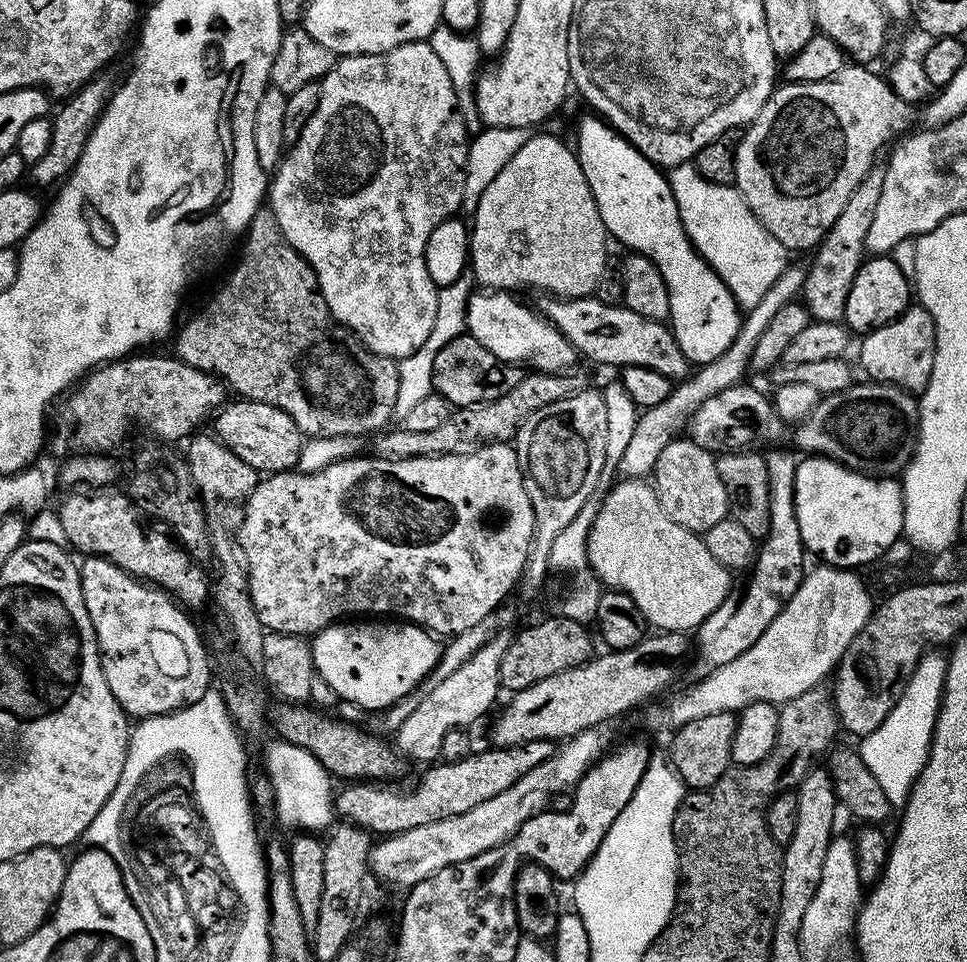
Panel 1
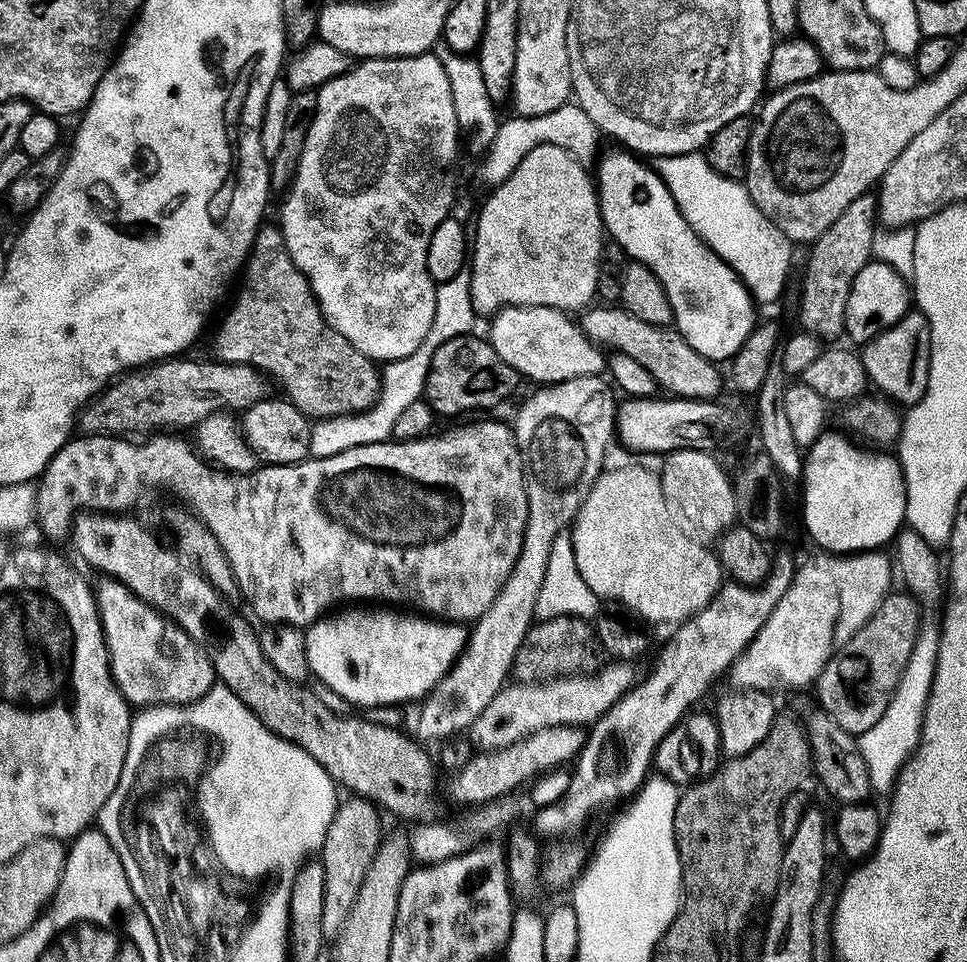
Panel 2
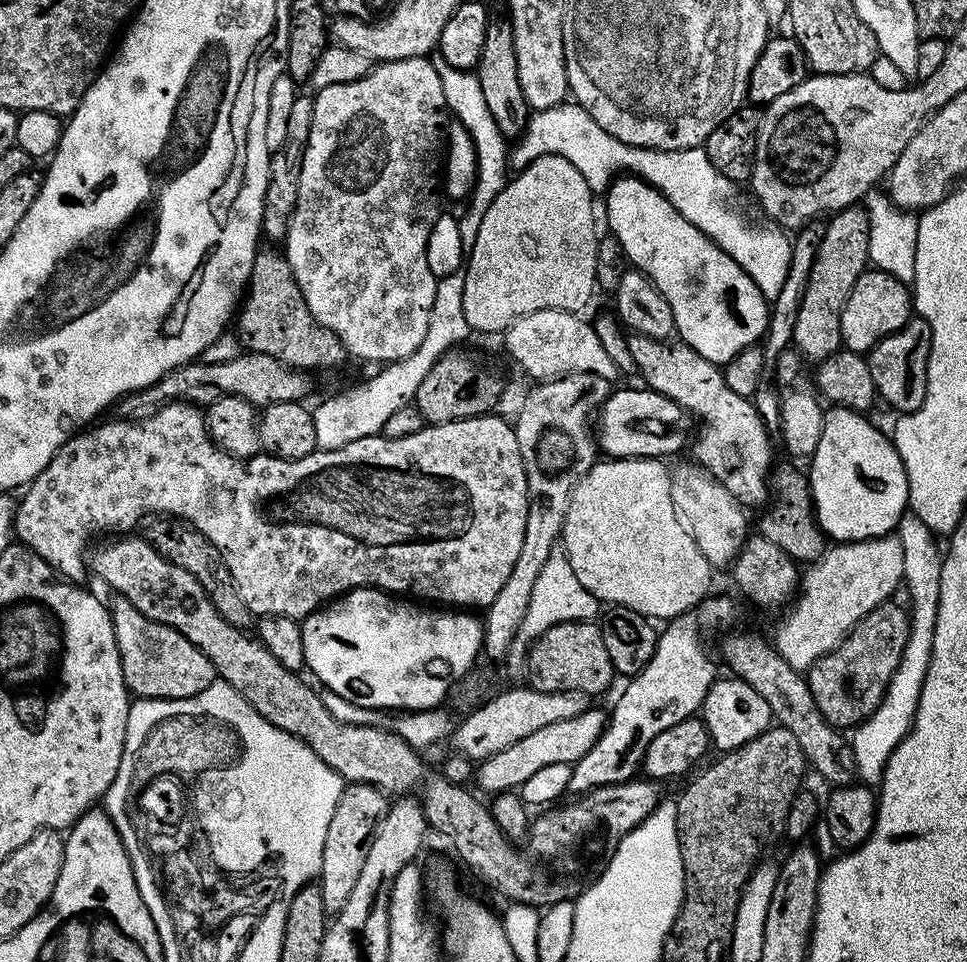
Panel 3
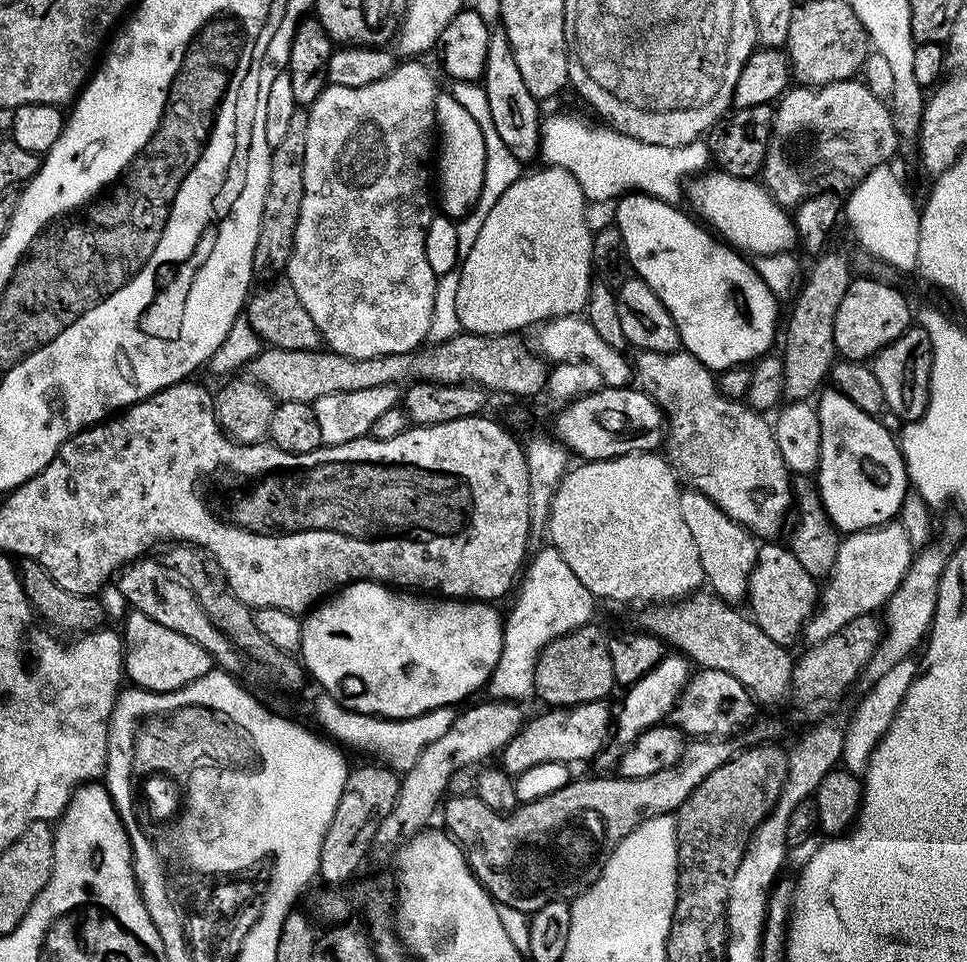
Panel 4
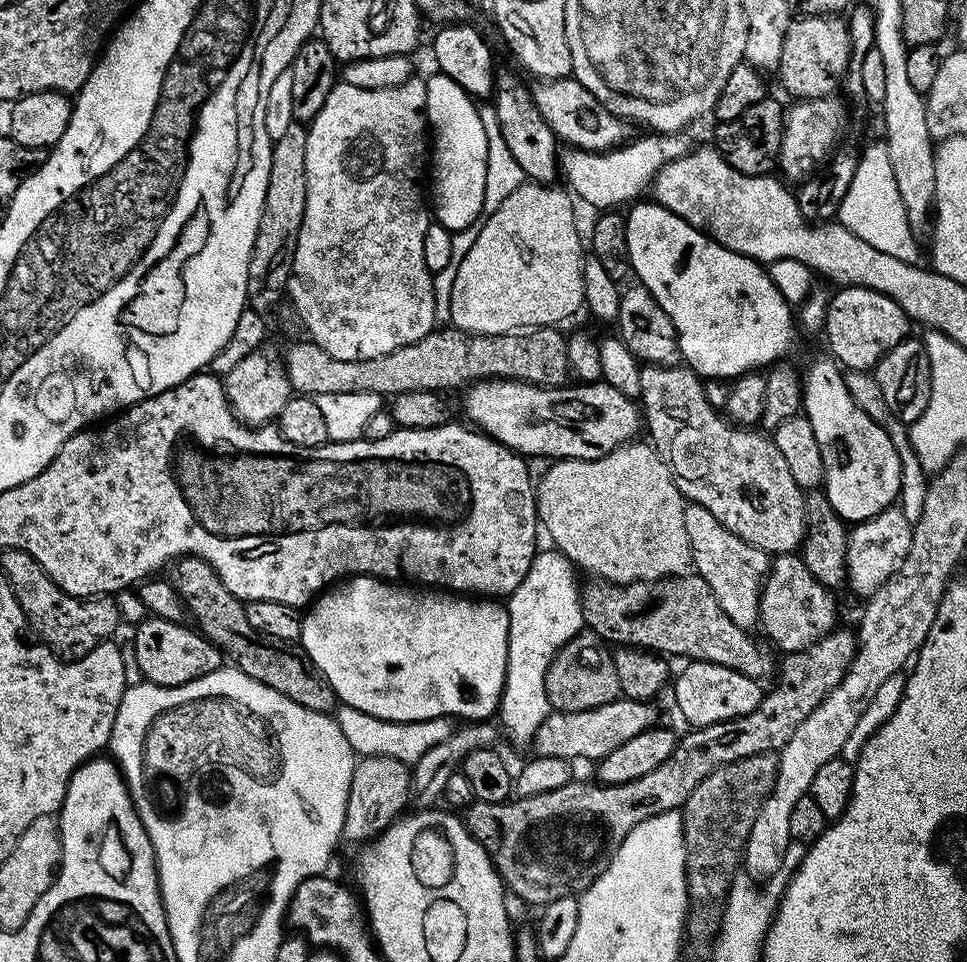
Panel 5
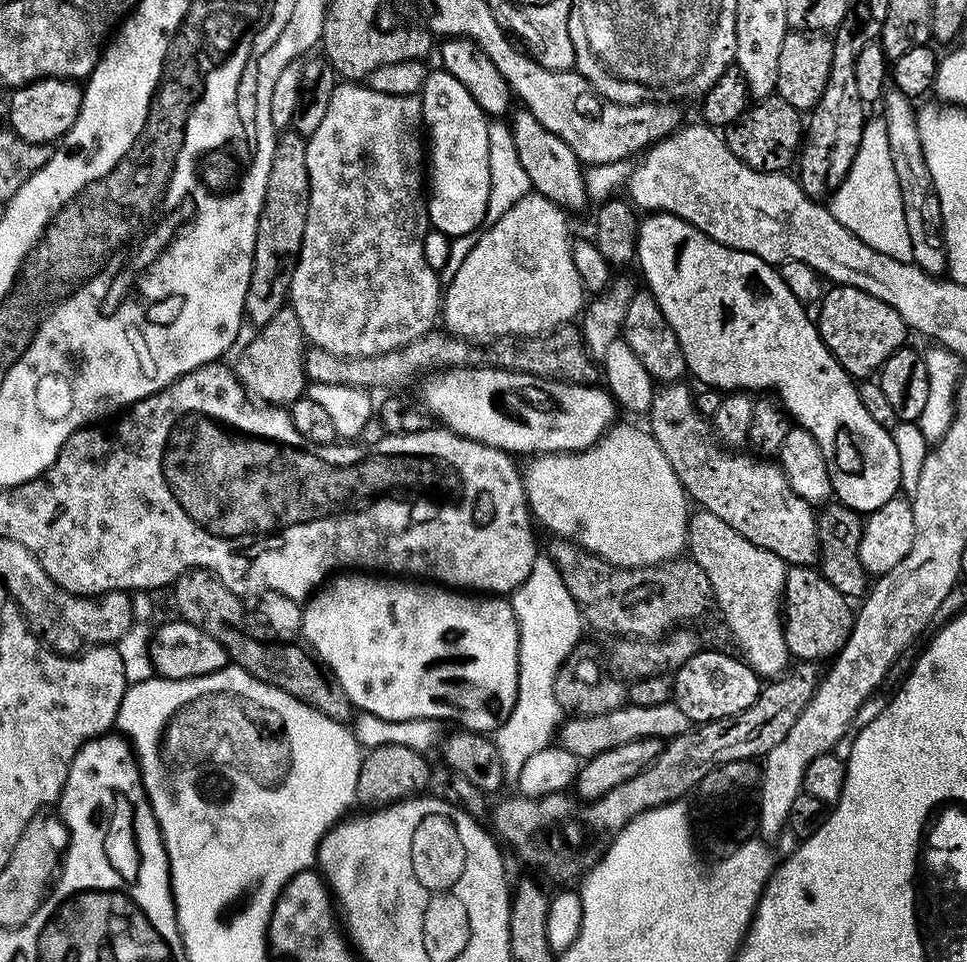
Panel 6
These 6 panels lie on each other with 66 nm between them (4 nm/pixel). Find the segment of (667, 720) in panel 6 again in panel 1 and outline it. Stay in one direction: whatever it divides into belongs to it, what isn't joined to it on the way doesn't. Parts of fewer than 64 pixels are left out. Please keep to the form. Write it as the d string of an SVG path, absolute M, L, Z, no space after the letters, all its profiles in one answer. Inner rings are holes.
M550 740L522 742L518 746L509 748L488 746L485 752L473 751L472 755L453 764L436 762L425 767L428 769L421 774L420 781L413 788L399 788L399 783L396 782L348 782L343 785L344 789L341 792L339 789L335 793L334 812L341 821L356 824L359 828L367 828L372 834L405 832L419 824L450 818L454 814L466 814L470 810L474 810L474 806L478 806L478 802L487 802L489 798L502 794L502 790L510 790L510 786L514 786L514 782L518 782L518 778L530 774L530 770L534 770L534 766L542 766L542 762L546 762L546 758L550 758L553 751L554 744Z

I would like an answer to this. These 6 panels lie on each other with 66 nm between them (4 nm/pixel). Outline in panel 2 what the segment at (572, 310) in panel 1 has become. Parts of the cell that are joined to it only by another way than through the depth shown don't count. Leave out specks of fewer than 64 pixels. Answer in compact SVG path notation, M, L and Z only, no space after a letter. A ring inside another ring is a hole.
M592 306L579 317L578 323L582 331L592 341L604 350L615 350L622 354L628 354L630 358L646 370L656 379L661 389L668 391L676 398L686 400L710 400L719 397L720 372L715 363L706 359L675 327L654 326L650 322L642 322L634 314L630 314L623 306Z

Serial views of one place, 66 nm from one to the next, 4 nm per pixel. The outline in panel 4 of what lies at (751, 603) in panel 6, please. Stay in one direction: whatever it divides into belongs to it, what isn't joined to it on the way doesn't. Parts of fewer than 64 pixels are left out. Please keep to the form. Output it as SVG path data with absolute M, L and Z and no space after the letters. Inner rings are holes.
M684 490L680 493L682 522L686 522L698 546L698 558L702 562L704 579L707 587L720 599L729 602L740 602L748 595L748 579L752 567L756 565L757 541L748 529L734 522L706 494L695 490Z

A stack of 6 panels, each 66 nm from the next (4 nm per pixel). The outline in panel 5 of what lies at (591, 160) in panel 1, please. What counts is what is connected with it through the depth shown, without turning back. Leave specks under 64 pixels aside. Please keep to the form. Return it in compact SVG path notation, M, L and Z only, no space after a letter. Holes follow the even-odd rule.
M655 202L640 203L633 203L627 209L629 212L626 212L624 221L631 271L640 279L637 281L642 287L654 294L658 306L670 314L670 322L674 322L674 330L680 335L683 363L701 378L735 378L756 369L767 369L787 357L784 355L796 340L798 324L794 319L793 305L782 298L769 269L760 261L712 240L670 209Z

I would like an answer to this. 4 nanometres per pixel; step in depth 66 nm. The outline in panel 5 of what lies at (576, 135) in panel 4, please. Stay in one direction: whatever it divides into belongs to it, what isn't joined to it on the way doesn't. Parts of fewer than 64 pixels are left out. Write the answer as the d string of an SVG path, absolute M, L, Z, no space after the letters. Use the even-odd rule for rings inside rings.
M687 131L644 135L648 136L641 140L633 138L618 148L609 148L606 152L587 152L581 148L565 147L559 153L558 168L562 176L568 179L567 187L577 197L580 195L590 207L596 208L595 210L612 210L620 206L616 204L627 205L635 201L639 197L636 195L643 188L645 191L656 179L661 166L682 158L694 146Z

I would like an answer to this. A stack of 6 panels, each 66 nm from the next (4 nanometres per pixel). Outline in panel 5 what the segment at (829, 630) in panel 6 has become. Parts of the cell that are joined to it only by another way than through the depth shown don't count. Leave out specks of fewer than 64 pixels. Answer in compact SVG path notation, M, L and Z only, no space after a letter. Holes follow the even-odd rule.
M799 555L776 556L771 561L764 587L760 589L759 625L766 635L787 654L806 650L814 642L830 635L837 627L836 600L833 593L810 570L806 570Z

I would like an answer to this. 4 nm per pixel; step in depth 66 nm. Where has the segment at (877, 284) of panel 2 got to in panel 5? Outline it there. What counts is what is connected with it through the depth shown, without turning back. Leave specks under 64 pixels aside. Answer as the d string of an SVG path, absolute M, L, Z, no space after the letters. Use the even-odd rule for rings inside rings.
M841 287L831 293L826 310L823 339L828 339L831 359L841 369L863 372L875 369L887 352L894 350L898 342L909 339L910 321L907 314L894 302L894 298L886 298L886 294L878 294L878 290L869 288Z

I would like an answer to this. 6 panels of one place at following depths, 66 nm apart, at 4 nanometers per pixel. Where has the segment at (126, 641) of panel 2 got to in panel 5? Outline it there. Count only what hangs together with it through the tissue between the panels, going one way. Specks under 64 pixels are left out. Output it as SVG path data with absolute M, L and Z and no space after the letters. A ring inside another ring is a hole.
M147 618L136 628L134 647L140 675L149 684L158 686L182 686L191 680L202 678L221 667L222 653L215 644L201 636L195 627L169 620Z

